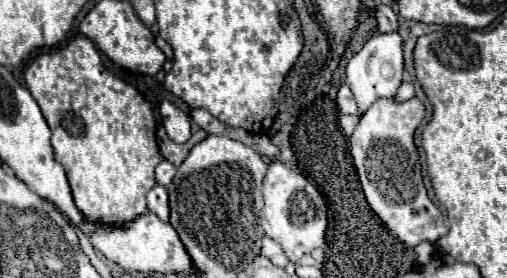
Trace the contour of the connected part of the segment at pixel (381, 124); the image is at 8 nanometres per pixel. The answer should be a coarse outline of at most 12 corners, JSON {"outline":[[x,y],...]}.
{"outline":[[417,98],[377,100],[349,148],[365,200],[411,248],[449,232],[427,196]]}

